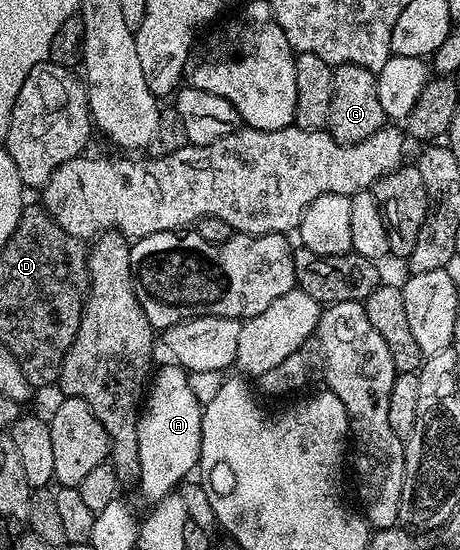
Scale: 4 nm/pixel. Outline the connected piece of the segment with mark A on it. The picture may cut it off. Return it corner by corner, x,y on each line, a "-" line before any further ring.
174,363
154,370
145,390
145,404
138,415
137,451
139,473
137,484
147,503
160,501
176,492
179,484
196,472
201,451
203,405
193,395
188,372

